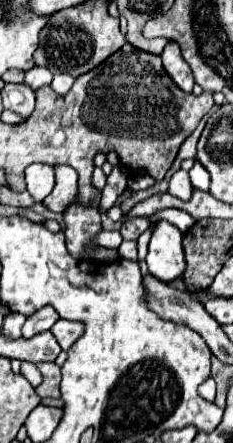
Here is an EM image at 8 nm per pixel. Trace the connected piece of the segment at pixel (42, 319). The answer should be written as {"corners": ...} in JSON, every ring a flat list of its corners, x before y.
{"corners":[[42,307,40,311,36,311,34,315,30,315,22,327,22,337,30,339,38,333,44,333,44,331,50,331,52,325,56,323,58,319,58,313,52,309,52,307]]}

